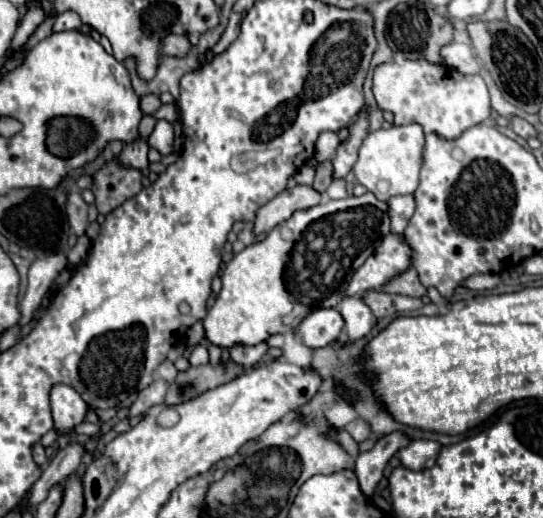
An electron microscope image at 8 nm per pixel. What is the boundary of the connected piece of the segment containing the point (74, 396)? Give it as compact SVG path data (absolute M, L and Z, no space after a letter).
M63 383L53 385L49 401L51 401L55 429L59 433L67 433L71 427L81 423L85 419L87 409L89 409L77 391L73 387L63 385Z

